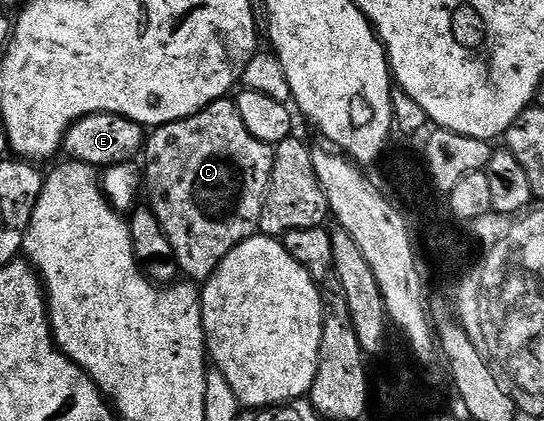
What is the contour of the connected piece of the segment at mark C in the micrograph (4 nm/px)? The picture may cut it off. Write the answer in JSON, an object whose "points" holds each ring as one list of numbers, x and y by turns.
{"points":[[230,97,218,98,213,104,209,104,201,112,197,112,193,116,183,118,180,122,170,122,164,126,156,126,150,131,149,137,145,142,145,159,147,158,147,174,145,170,145,194,151,197,149,209,155,213,156,219,159,221,164,236,172,246,175,254,178,269,188,274,196,283,202,284,211,277,211,273,221,264,221,260,225,260,225,256,229,256,229,252,237,244,241,244,245,239,252,237,256,233,257,223,263,206,267,203,267,190,271,187,271,173,273,172,273,164,275,163,275,151,272,147,266,146,261,140,257,140,245,128,245,122,241,120,241,114,237,112,234,101]]}

